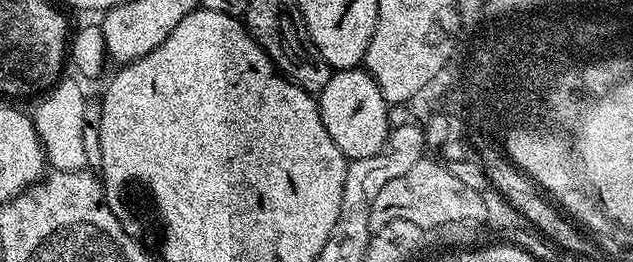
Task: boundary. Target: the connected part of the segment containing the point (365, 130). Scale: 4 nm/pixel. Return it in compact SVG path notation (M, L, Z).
M348 67L334 72L325 85L325 89L318 92L317 102L321 121L333 137L337 149L347 156L348 160L360 159L361 157L373 157L381 145L385 145L389 134L387 123L387 110L389 105L373 77L366 69Z

